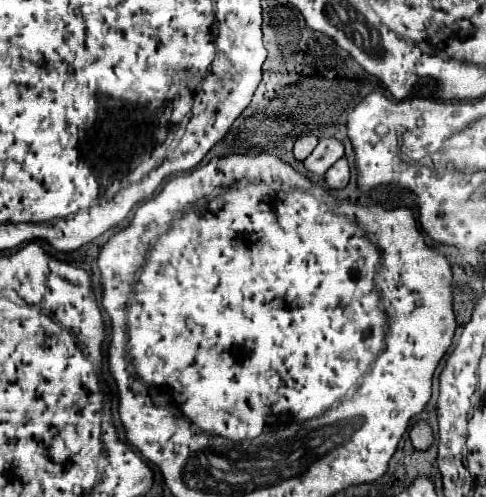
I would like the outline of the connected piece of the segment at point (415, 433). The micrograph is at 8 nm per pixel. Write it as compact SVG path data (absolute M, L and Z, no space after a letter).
M417 420L409 432L409 438L413 442L413 446L417 450L427 450L433 442L433 432L431 432L431 426L423 420Z

